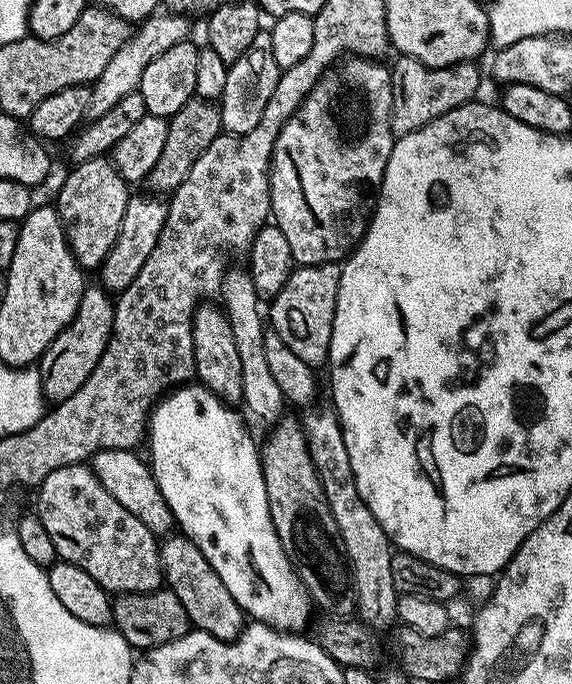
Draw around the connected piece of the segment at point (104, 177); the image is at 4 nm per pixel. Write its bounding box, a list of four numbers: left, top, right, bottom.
[54,156,130,270]

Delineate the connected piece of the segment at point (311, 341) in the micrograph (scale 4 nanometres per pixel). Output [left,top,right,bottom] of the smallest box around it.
[270,263,340,366]

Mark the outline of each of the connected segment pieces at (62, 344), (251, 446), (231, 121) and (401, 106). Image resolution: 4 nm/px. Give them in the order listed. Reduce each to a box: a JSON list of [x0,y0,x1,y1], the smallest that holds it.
[[38,287,116,402],[146,382,314,634],[218,30,281,136],[391,56,480,137]]

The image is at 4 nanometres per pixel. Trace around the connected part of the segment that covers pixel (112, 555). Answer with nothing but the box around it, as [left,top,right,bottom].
[34,463,164,594]

